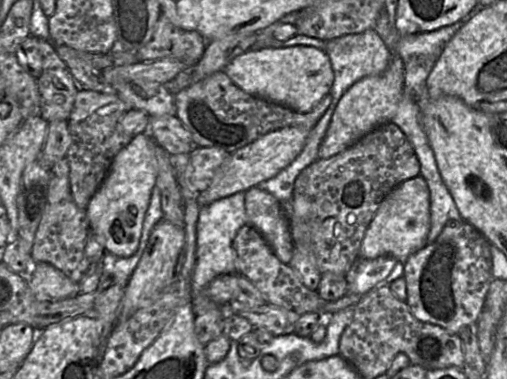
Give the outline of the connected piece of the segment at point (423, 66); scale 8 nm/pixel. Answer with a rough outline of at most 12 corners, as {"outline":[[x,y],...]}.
{"outline":[[463,22],[399,38],[405,87],[417,104]]}

